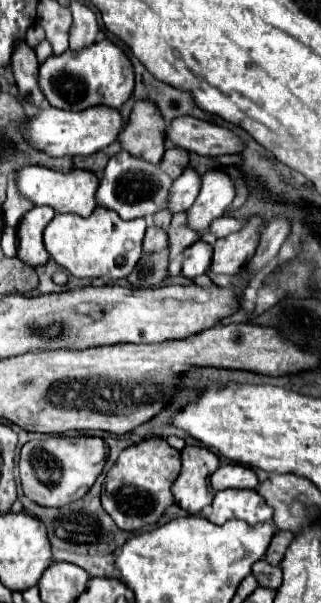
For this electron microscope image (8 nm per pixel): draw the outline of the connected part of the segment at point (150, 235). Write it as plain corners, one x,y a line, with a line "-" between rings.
149,226
145,232
145,240
143,240
143,250
145,252
157,252
167,248
167,232
157,228
157,226

